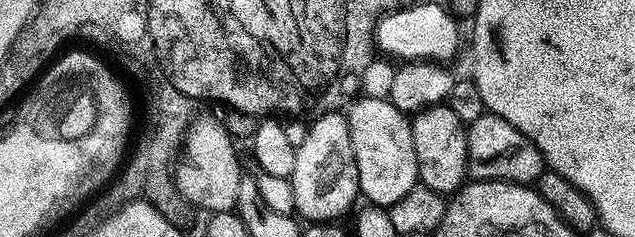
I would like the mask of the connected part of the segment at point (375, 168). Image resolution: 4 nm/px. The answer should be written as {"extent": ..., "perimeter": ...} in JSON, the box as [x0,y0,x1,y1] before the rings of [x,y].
{"extent":[347,96,419,208],"perimeter":[[[361,96],[348,107],[347,117],[359,176],[359,190],[364,201],[386,208],[395,205],[419,182],[415,144],[411,140],[413,124],[410,115],[395,108],[395,104],[387,98]]]}

